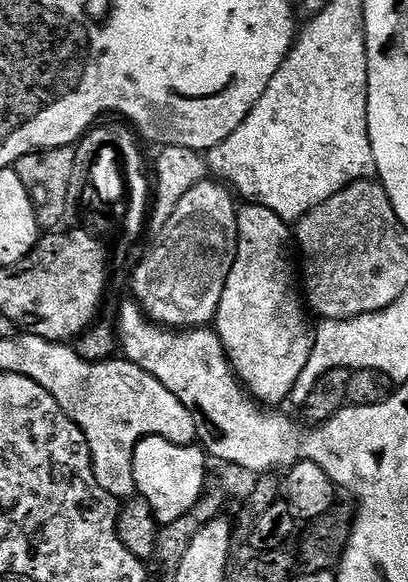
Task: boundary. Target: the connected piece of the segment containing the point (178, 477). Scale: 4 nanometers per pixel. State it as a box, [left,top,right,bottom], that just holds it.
[133,436,209,525]

